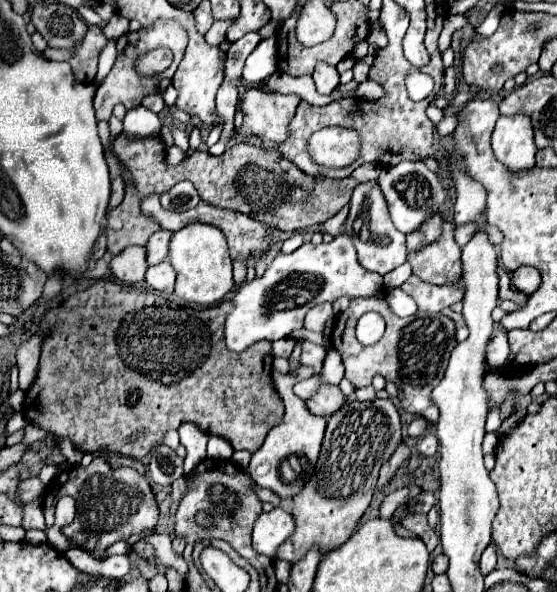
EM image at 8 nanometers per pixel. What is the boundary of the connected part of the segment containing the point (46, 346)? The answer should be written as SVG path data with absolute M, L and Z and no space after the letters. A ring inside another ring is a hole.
M102 279L102 281L94 283L90 289L72 295L60 307L54 307L44 315L44 321L42 321L44 343L42 343L40 363L38 363L38 371L36 371L36 381L30 385L30 389L26 393L28 403L24 399L24 405L22 405L24 417L28 413L28 421L32 425L36 425L36 427L40 427L40 429L44 429L52 435L68 437L76 445L76 449L80 449L82 453L108 451L108 453L122 453L122 455L140 459L148 453L148 449L152 449L152 445L154 447L158 445L156 439L160 439L162 433L166 433L170 429L176 429L184 421L196 423L206 433L226 437L232 443L234 449L246 449L246 451L254 453L264 443L264 437L268 435L268 431L282 421L284 405L282 405L282 399L272 385L272 353L270 353L268 341L254 343L252 347L248 347L248 351L242 351L240 355L232 355L232 351L228 351L228 347L224 347L224 319L226 319L230 309L232 309L230 301L222 301L216 307L210 307L210 309L192 309L192 307L186 307L186 305L176 305L174 301L164 299L164 297L152 293L152 291L122 289L122 285L116 285L108 279ZM136 429L144 429L146 433L144 433L142 439L130 441L130 435Z

